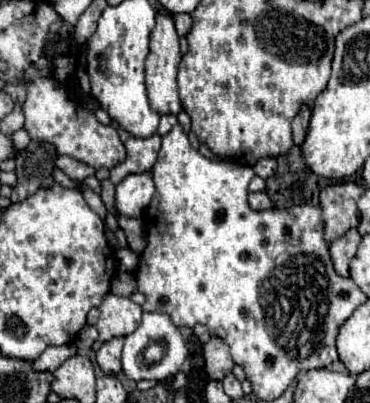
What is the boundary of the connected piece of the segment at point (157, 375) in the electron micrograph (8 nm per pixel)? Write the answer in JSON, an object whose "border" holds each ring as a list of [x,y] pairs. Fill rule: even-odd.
{"border":[[[147,312],[143,316],[143,322],[141,326],[125,336],[125,348],[123,348],[123,372],[127,374],[127,378],[139,382],[139,380],[157,380],[157,382],[163,382],[167,380],[169,376],[177,374],[181,370],[181,364],[187,356],[187,346],[183,342],[183,336],[179,332],[179,328],[171,322],[169,314],[165,312]],[[151,344],[161,344],[165,350],[163,350],[163,358],[159,362],[147,362],[145,360],[145,350],[151,346]]]}

